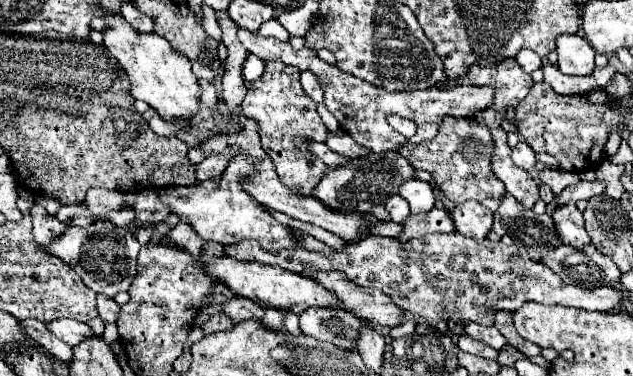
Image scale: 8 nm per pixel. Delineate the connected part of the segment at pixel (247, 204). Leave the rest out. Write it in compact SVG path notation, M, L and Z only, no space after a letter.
M234 155L234 159L230 159L218 183L208 179L202 183L194 183L190 187L166 187L162 189L164 191L162 201L182 221L186 221L188 217L194 231L206 241L218 241L230 245L242 239L252 239L258 241L264 247L264 251L274 251L274 253L278 253L280 249L300 247L296 233L302 231L278 223L262 203L256 203L254 197L250 197L250 193L244 191L242 179L248 179L250 171L254 171L254 167L250 167L250 161L244 155Z

